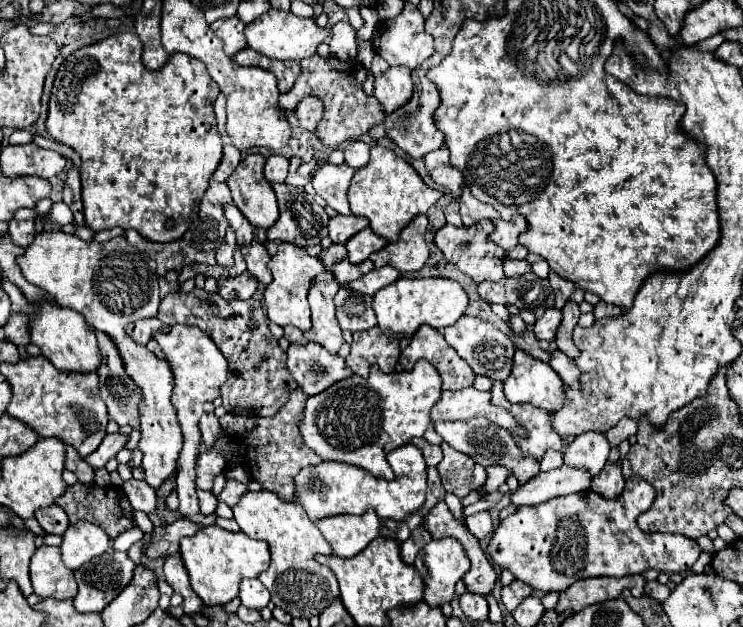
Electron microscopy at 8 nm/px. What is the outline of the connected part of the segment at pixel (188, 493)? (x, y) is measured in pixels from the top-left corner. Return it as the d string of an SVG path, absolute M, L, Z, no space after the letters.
M172 326L168 334L156 332L154 338L158 340L162 352L166 354L166 360L172 368L174 374L174 394L172 394L172 404L178 412L178 422L182 428L182 436L184 436L184 446L178 458L178 472L176 472L176 490L178 490L178 498L180 498L180 506L178 510L188 516L190 520L202 524L202 526L212 526L216 522L216 514L210 516L202 516L200 508L198 508L198 496L196 496L196 458L200 452L200 416L202 416L202 406L208 400L214 400L220 396L220 386L226 382L226 374L228 374L228 362L222 356L222 352L216 348L216 344L212 342L210 336L206 336L202 330L198 330L196 326Z

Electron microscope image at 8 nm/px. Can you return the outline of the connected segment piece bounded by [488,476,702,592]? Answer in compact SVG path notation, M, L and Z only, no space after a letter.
M632 476L626 480L622 496L614 500L586 490L536 504L534 508L518 508L516 514L498 524L488 544L490 558L500 568L508 568L518 580L544 592L562 592L582 578L642 574L648 568L688 572L702 554L696 540L682 534L642 532L636 524L636 518L652 506L654 496L656 490L650 482Z

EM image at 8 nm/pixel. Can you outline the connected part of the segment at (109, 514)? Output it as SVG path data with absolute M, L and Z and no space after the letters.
M74 484L68 486L66 492L58 498L58 506L64 508L64 512L68 514L70 522L78 522L78 520L90 520L92 524L100 526L106 530L106 534L110 538L116 538L118 534L122 534L124 530L134 526L134 518L132 518L132 506L126 498L126 494L122 492L122 488L116 486L94 486L92 490L86 490L84 484Z

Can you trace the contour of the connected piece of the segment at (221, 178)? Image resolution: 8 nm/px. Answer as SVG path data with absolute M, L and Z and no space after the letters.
M226 144L226 146L224 146L224 156L222 156L222 160L220 160L220 164L218 164L218 168L216 168L216 172L214 172L212 178L214 178L216 182L226 182L226 178L228 178L228 176L234 172L234 168L238 166L240 158L242 158L240 150L234 148L232 144Z

